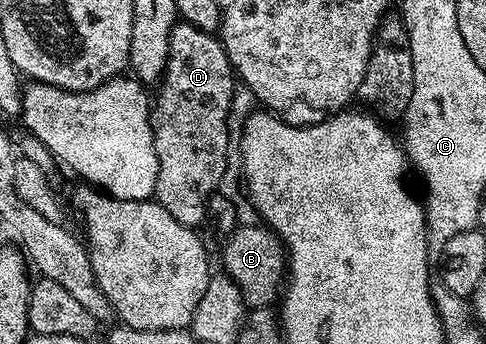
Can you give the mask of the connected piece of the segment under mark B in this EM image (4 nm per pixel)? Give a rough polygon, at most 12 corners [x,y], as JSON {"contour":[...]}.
{"contour":[[240,224],[223,249],[244,306],[265,309],[285,281],[287,251],[262,224]]}

